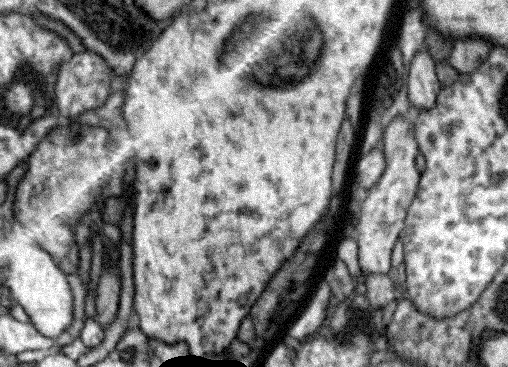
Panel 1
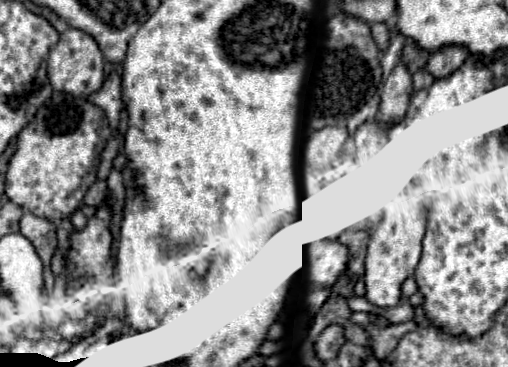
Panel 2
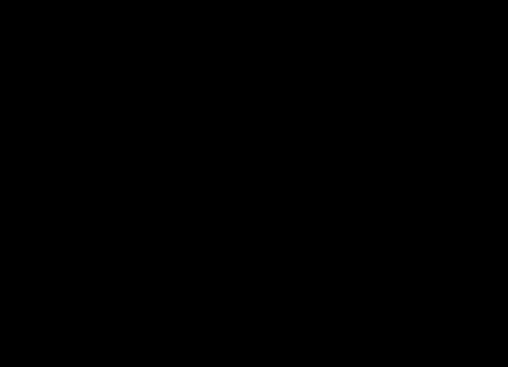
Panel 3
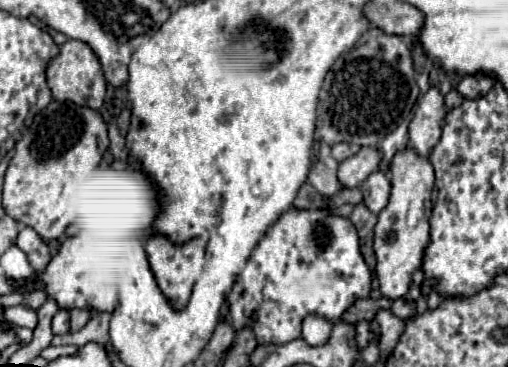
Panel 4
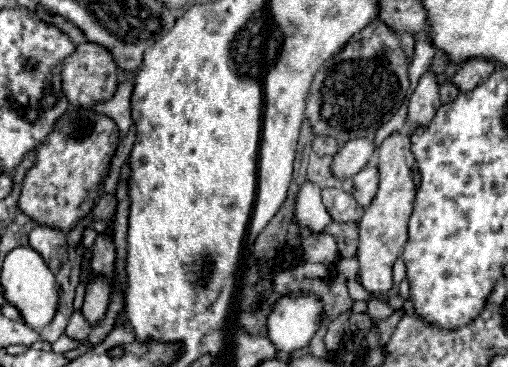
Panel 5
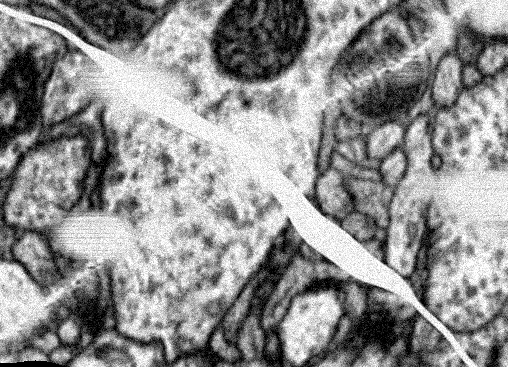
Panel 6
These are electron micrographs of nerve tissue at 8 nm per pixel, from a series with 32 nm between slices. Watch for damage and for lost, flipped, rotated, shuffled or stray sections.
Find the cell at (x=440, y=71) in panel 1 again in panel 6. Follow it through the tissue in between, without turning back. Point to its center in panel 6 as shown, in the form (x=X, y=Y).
(x=470, y=77)

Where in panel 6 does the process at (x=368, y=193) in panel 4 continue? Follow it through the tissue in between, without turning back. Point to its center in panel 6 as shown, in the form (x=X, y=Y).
(x=392, y=168)

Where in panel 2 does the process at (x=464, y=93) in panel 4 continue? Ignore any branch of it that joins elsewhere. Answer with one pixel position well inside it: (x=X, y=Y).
(x=446, y=62)

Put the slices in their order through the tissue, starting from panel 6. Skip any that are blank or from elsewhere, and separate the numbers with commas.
6, 1, 5, 2, 4

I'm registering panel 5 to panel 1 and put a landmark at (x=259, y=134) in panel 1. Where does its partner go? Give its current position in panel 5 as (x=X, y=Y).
(x=247, y=130)

